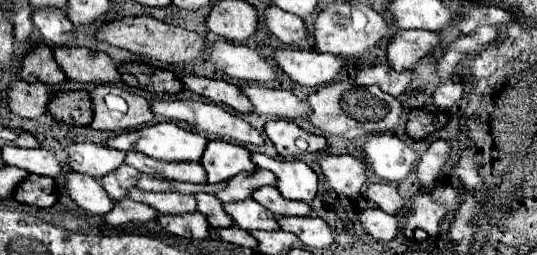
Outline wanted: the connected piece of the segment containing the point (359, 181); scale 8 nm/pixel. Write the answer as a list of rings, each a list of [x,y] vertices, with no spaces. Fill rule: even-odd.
[[[342,154],[342,156],[324,156],[320,160],[322,174],[332,190],[340,196],[358,196],[366,182],[366,166],[362,160]]]

